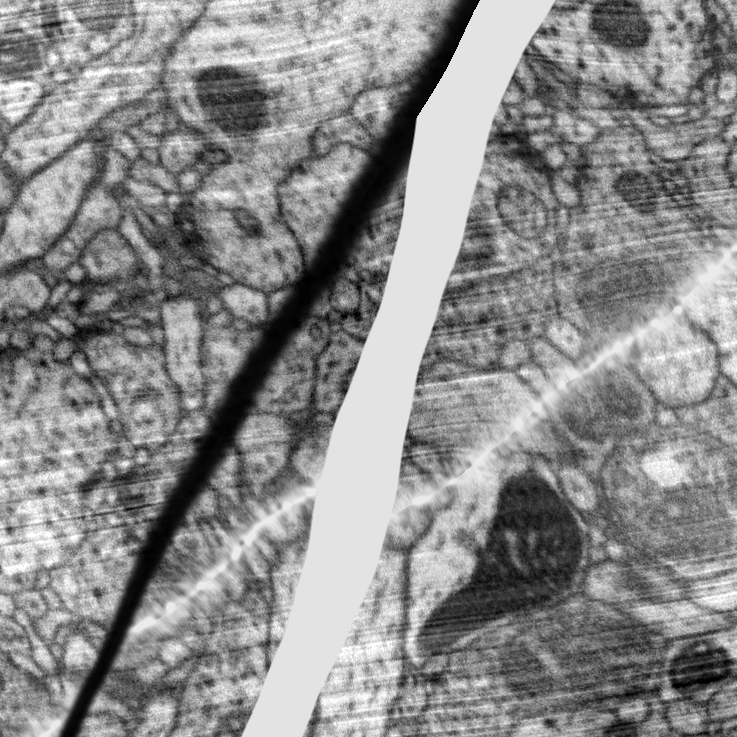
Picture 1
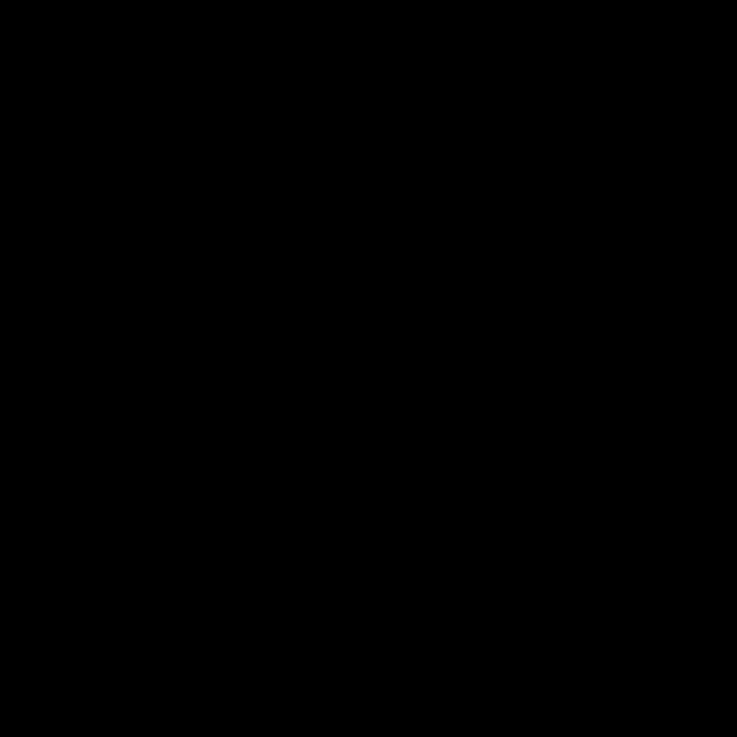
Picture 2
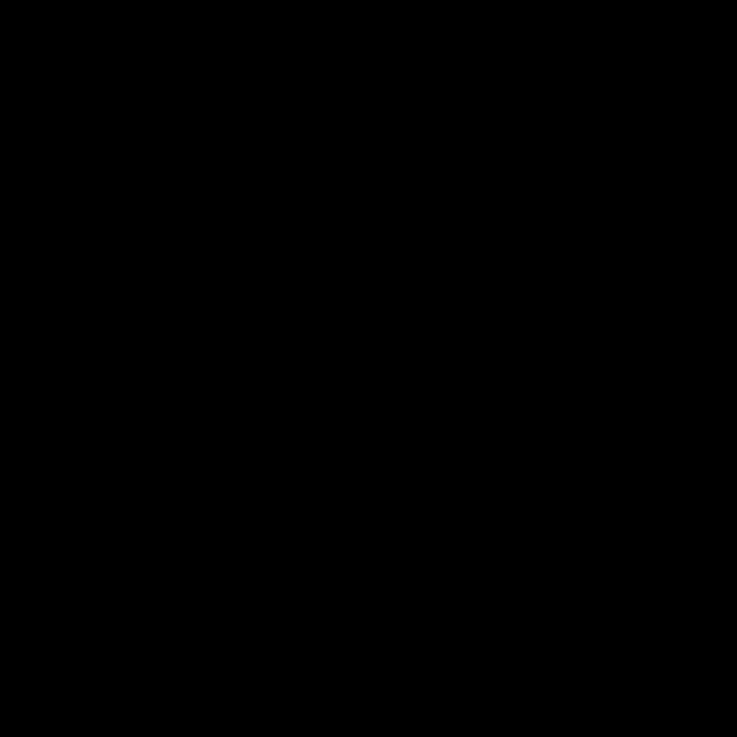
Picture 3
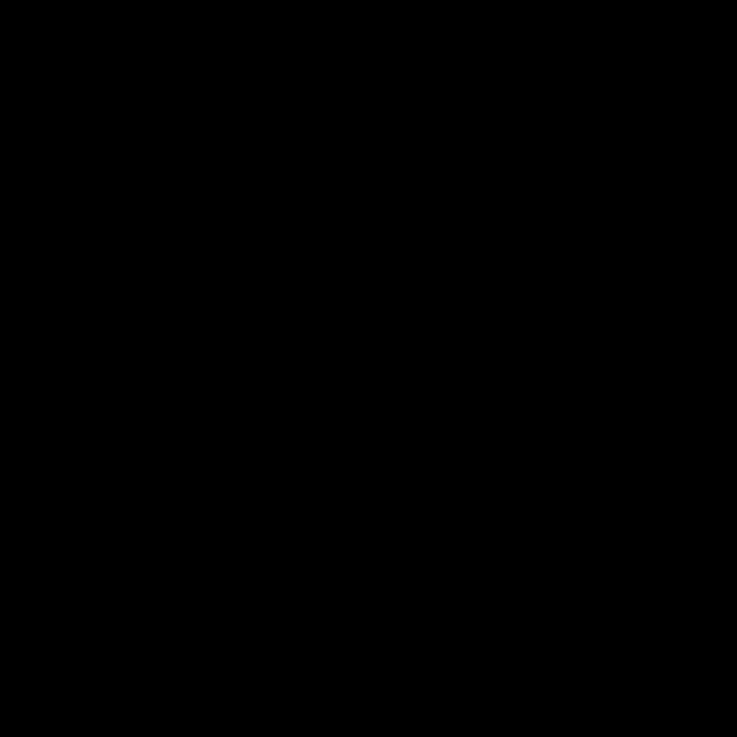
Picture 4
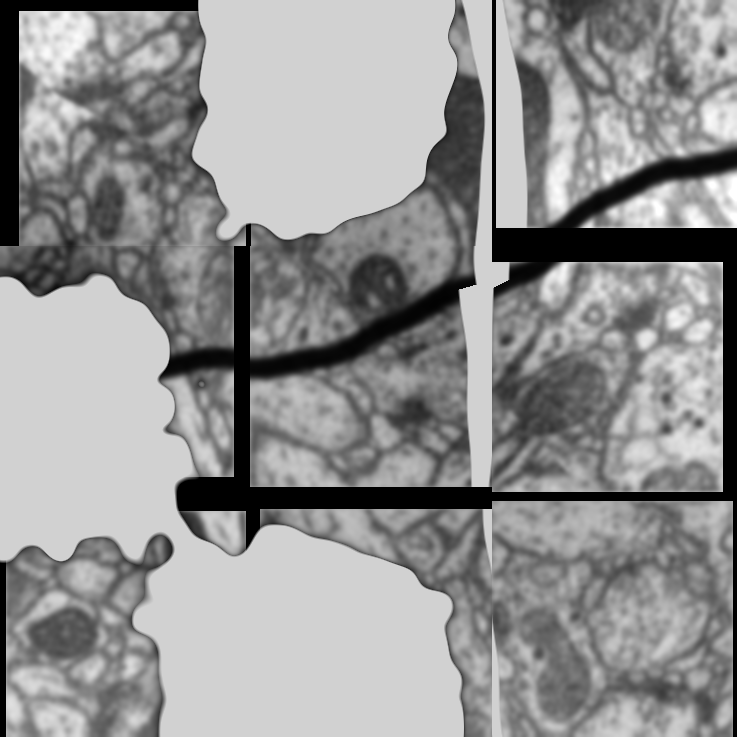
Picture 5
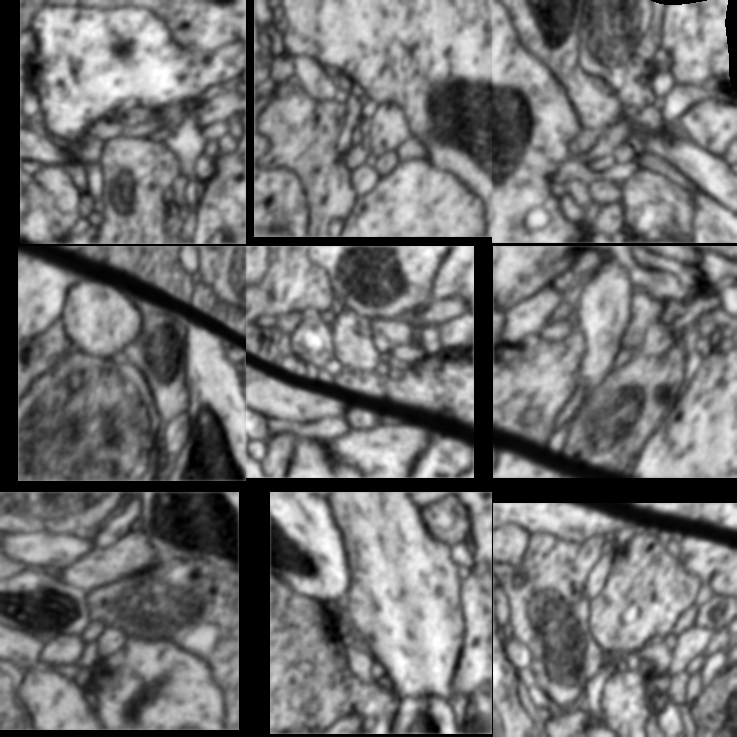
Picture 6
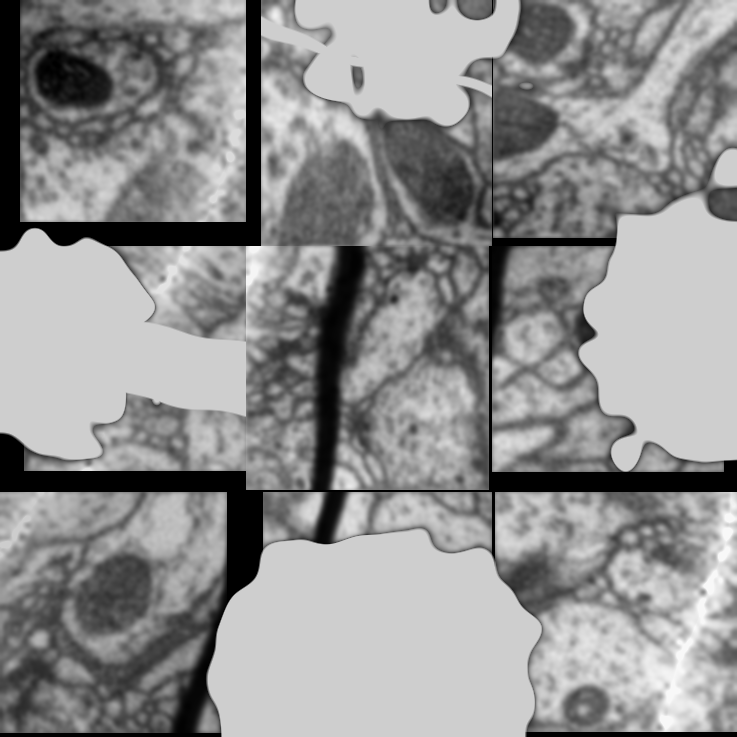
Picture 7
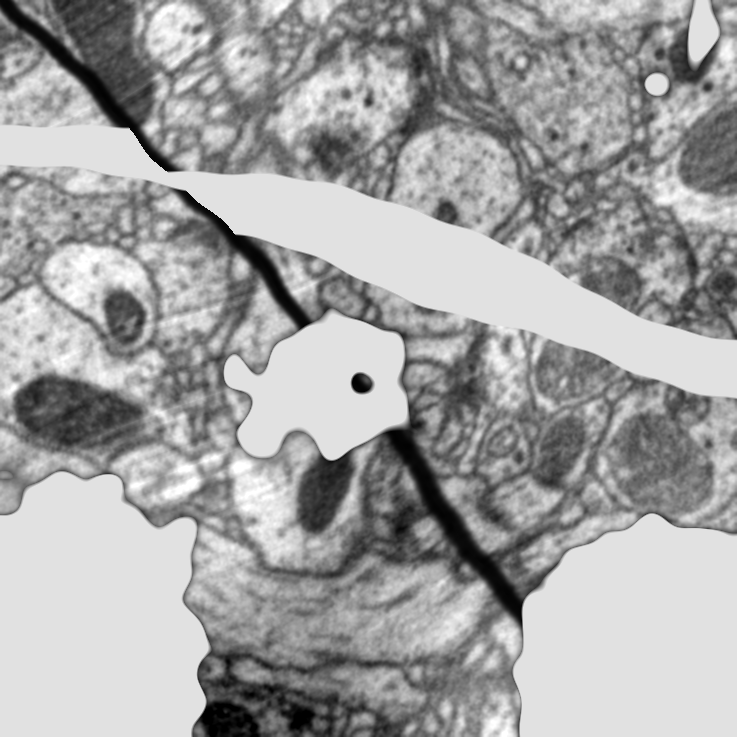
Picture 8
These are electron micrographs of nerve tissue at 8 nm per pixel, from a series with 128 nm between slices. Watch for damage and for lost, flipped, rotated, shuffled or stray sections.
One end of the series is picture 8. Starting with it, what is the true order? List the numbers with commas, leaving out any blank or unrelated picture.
8, 7, 5, 6, 1

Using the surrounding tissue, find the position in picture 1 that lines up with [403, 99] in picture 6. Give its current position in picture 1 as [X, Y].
[359, 87]

